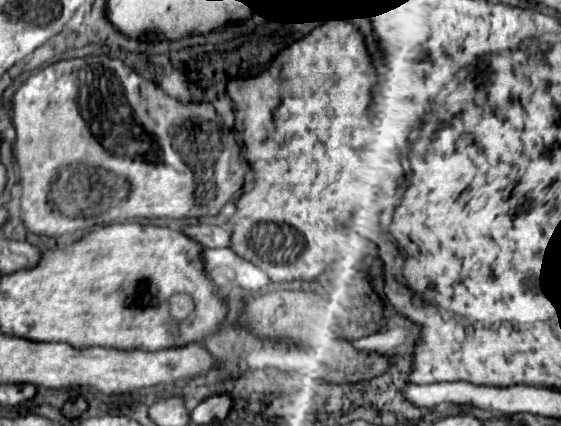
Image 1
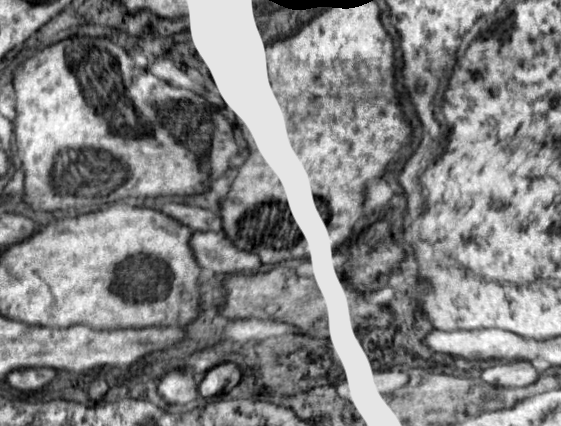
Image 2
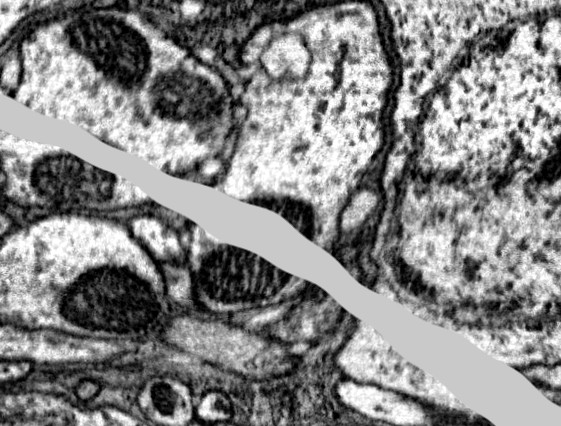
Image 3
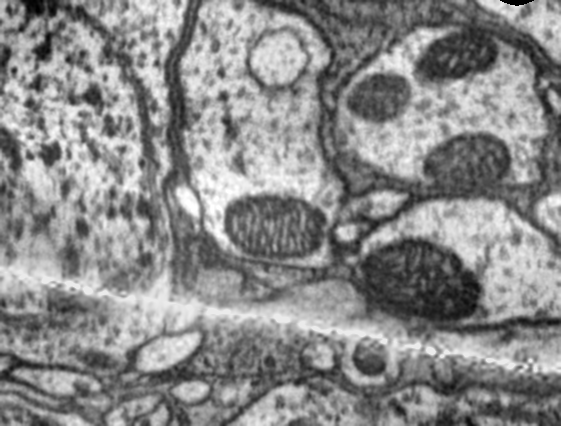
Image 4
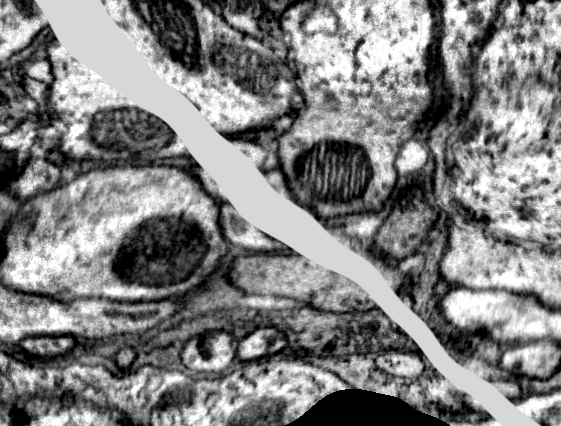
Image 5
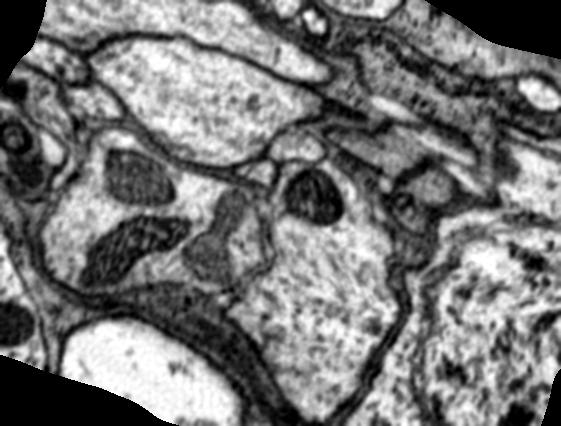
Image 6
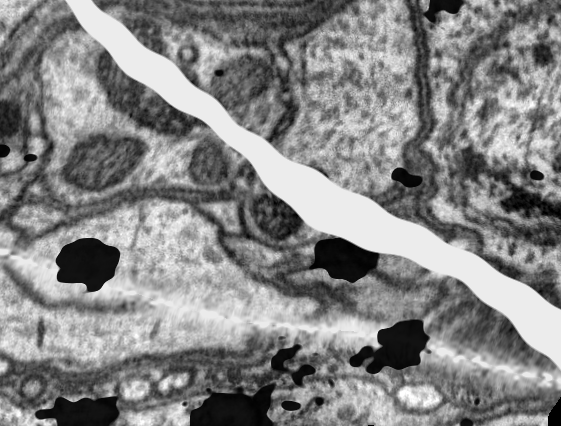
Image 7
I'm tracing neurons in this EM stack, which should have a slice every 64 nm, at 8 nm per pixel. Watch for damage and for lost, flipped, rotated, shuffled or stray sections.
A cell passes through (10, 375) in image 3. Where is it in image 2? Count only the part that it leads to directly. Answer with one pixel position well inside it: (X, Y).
(33, 379)

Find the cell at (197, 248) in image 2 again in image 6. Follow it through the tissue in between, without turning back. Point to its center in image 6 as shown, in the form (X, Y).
(284, 146)

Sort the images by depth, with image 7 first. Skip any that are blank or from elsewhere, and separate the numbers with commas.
7, 6, 1, 2, 5, 3, 4

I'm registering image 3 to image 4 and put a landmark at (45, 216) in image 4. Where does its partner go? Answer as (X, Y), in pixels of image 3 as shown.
(501, 237)

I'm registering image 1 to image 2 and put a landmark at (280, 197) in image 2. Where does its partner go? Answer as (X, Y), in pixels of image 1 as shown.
(274, 218)

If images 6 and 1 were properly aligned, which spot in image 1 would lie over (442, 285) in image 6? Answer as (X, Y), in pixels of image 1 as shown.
(413, 224)

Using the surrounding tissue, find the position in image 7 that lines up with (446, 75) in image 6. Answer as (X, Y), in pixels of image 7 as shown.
(340, 367)

